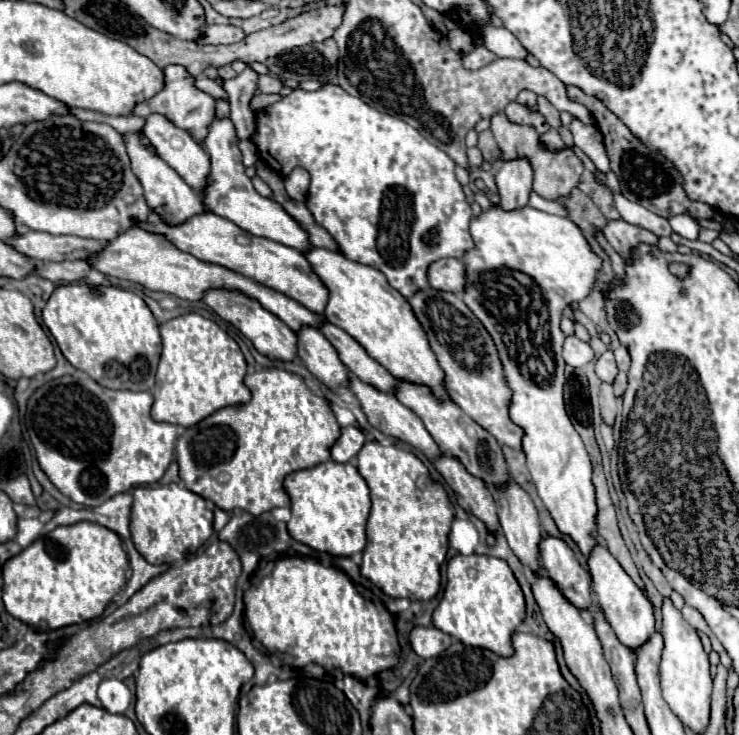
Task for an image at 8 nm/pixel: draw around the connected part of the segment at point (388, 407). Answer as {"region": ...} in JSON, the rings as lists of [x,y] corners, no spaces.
{"region":[[[349,376],[349,388],[351,388],[353,394],[357,396],[357,400],[359,400],[359,404],[361,404],[361,410],[365,412],[365,416],[367,416],[367,420],[369,420],[369,424],[371,424],[373,428],[377,428],[379,432],[389,434],[389,436],[393,436],[393,438],[399,438],[399,440],[403,440],[403,442],[409,442],[411,446],[415,446],[417,450],[421,450],[429,460],[435,460],[435,458],[441,454],[439,446],[435,444],[435,440],[431,438],[431,434],[427,432],[427,428],[423,426],[423,422],[421,422],[407,406],[403,406],[393,394],[387,394],[387,392],[383,392],[383,390],[377,390],[375,386],[371,386],[371,384],[359,380],[357,376]]]}

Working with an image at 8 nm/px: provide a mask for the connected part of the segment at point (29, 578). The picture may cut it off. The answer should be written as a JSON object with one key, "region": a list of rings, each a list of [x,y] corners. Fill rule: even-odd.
{"region":[[[77,522],[73,526],[59,526],[41,538],[37,538],[31,546],[21,550],[15,558],[11,558],[3,566],[3,604],[5,610],[27,624],[29,628],[49,632],[59,630],[73,624],[83,624],[89,620],[99,618],[113,596],[121,590],[125,584],[129,560],[127,554],[121,548],[121,538],[93,522]]]}

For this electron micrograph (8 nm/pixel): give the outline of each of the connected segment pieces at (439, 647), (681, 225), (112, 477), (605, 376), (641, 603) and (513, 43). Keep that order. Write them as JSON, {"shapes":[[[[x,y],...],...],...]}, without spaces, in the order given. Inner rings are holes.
{"shapes":[[[[415,626],[411,630],[411,648],[421,656],[421,658],[433,658],[437,654],[441,654],[443,650],[447,650],[447,646],[451,646],[453,638],[445,632],[441,632],[435,626]]],[[[679,214],[679,216],[671,216],[671,218],[669,218],[669,224],[671,224],[673,232],[677,232],[679,236],[689,238],[689,240],[697,240],[699,224],[697,224],[693,218]]],[[[63,376],[43,384],[33,392],[27,404],[25,424],[37,460],[43,472],[49,476],[49,480],[59,488],[61,494],[65,494],[73,502],[87,508],[95,508],[113,498],[115,494],[129,492],[135,486],[155,484],[169,468],[179,428],[175,424],[155,422],[151,418],[151,406],[153,406],[151,392],[109,390],[99,386],[89,376],[83,378]]],[[[607,350],[603,352],[597,362],[595,362],[595,372],[601,380],[605,382],[613,382],[613,378],[617,376],[617,366],[615,366],[615,358],[613,358],[613,352]]],[[[603,544],[593,546],[593,550],[591,550],[589,558],[587,558],[587,564],[589,564],[591,578],[593,578],[593,594],[595,594],[597,602],[601,604],[611,628],[617,634],[617,638],[625,646],[629,646],[631,650],[641,646],[645,640],[651,638],[651,634],[655,630],[655,618],[653,618],[651,602],[643,594],[643,590],[639,586],[635,586],[635,582],[619,566],[619,562],[615,562],[615,556]]],[[[485,22],[479,28],[481,42],[487,46],[497,56],[507,56],[507,58],[525,58],[527,50],[519,44],[519,40],[505,28],[505,26],[493,26],[491,22]]]]}

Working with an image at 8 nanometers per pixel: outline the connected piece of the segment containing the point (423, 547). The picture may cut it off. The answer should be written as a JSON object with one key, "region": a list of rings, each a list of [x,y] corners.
{"region":[[[365,442],[357,454],[359,474],[371,490],[371,514],[361,574],[391,598],[431,600],[439,592],[439,568],[449,548],[453,504],[443,484],[435,482],[427,466],[397,446]]]}

